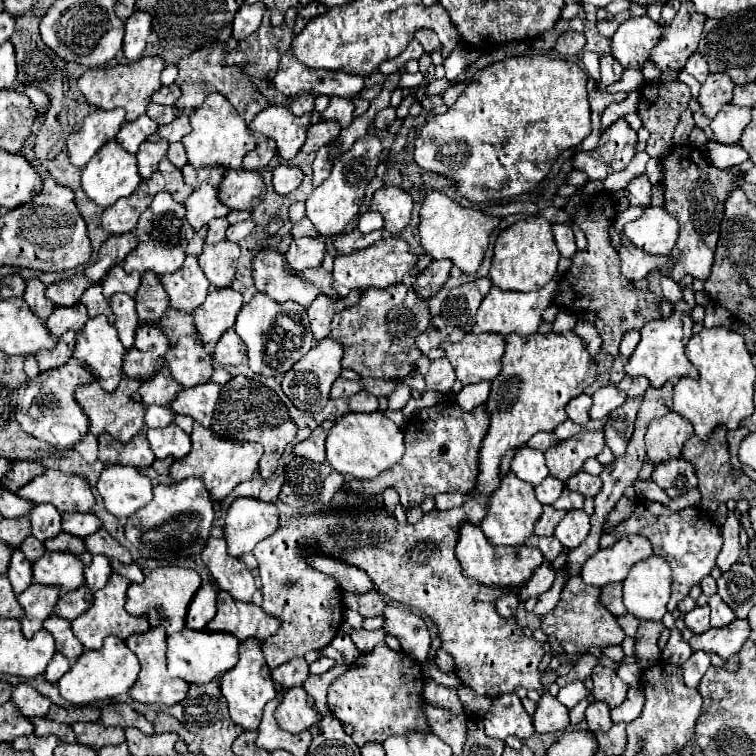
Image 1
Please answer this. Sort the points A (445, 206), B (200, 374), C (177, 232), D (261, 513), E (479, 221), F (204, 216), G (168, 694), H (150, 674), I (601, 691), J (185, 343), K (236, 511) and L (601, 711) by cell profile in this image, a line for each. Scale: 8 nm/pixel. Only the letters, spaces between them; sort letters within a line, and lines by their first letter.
A E
B J
C
D K
F
G H
I
L

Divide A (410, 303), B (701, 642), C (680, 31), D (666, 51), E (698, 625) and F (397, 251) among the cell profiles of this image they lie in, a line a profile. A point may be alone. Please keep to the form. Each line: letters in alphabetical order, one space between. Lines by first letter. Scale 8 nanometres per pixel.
A
B
C D
E
F

